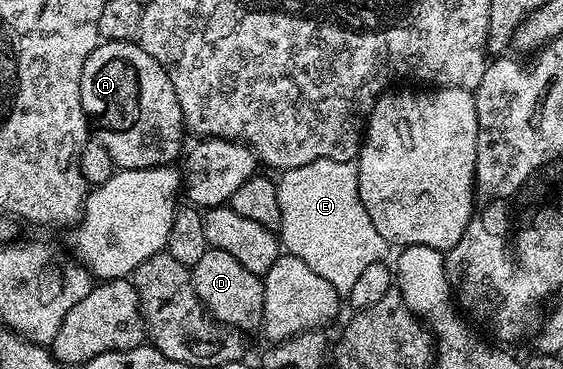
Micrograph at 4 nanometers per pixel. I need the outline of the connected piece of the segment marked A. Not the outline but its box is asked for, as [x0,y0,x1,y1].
[80,41,186,170]

